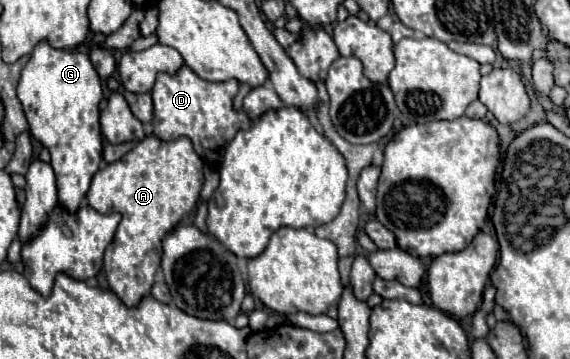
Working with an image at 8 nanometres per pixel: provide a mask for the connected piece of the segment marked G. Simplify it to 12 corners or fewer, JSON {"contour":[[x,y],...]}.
{"contour":[[41,41],[17,97],[75,213],[99,171],[89,55]]}

